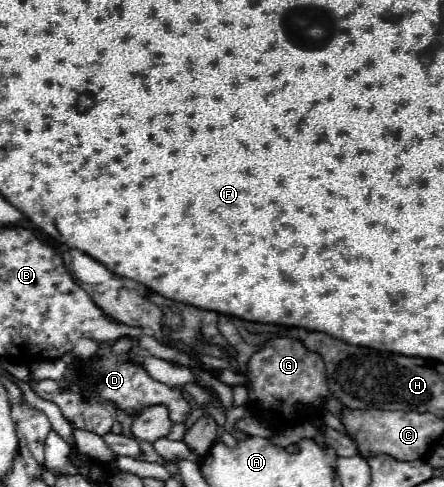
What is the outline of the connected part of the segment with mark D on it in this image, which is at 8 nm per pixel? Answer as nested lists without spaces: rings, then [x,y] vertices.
[[[121,337],[121,339],[117,339],[109,345],[109,355],[95,353],[93,357],[83,359],[77,367],[73,365],[71,359],[67,359],[69,379],[67,379],[65,387],[71,387],[71,391],[77,391],[85,401],[113,403],[115,407],[119,407],[127,415],[135,415],[135,413],[139,413],[139,411],[143,411],[145,407],[151,407],[151,405],[165,405],[167,411],[169,411],[171,423],[185,423],[185,419],[191,411],[187,399],[183,397],[183,393],[179,389],[151,379],[143,365],[131,361],[129,355],[131,355],[133,345],[135,345],[135,339]]]

